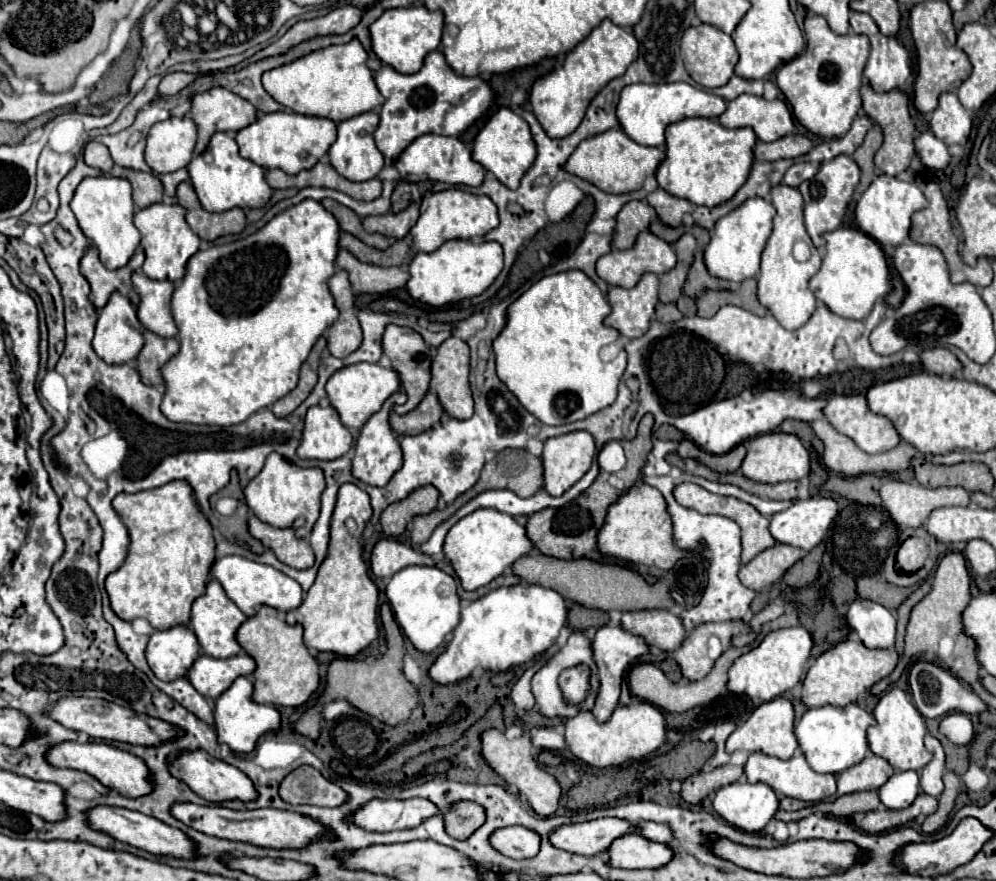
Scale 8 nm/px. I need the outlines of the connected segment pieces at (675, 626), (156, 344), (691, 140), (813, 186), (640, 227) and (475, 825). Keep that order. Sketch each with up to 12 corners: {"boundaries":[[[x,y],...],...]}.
{"boundaries":[[[669,610],[623,612],[623,628],[665,652],[687,632]],[[145,330],[137,356],[141,382],[165,382],[161,368],[179,352],[177,338]],[[669,124],[657,182],[715,208],[745,184],[751,128]],[[847,154],[799,186],[817,248],[841,226],[859,182]],[[639,200],[617,214],[613,246],[633,248],[637,234],[657,220],[655,210]],[[459,802],[445,816],[445,830],[467,840],[485,824],[485,808]]]}

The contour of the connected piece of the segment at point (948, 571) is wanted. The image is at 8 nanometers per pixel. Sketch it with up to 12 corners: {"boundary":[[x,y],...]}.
{"boundary":[[963,554],[943,556],[931,592],[911,612],[905,654],[871,690],[883,694],[915,654],[965,638],[971,576]]}

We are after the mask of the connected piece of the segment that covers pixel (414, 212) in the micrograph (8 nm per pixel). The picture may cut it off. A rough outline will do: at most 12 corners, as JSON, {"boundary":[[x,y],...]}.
{"boundary":[[409,204],[399,214],[367,216],[367,232],[399,240],[419,218],[419,206]]}

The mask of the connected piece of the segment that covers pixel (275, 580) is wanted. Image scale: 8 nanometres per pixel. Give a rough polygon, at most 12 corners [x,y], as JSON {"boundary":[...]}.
{"boundary":[[223,556],[211,574],[245,616],[289,612],[303,590],[283,572]]}

